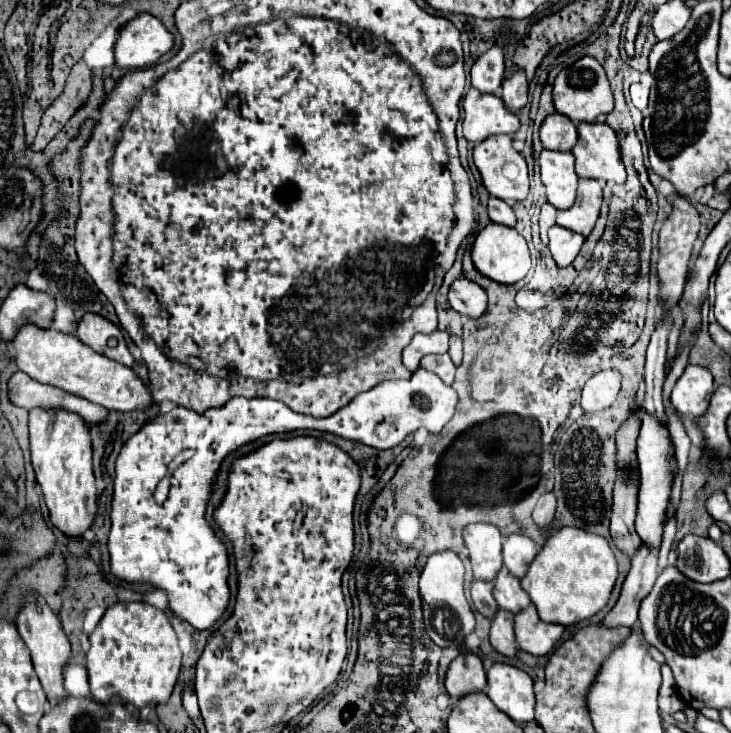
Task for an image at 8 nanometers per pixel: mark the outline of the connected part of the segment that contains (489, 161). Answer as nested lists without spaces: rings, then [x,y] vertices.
[[[492,135],[490,139],[484,139],[474,147],[472,153],[474,165],[478,167],[482,175],[482,183],[488,189],[490,195],[498,199],[512,199],[512,201],[524,201],[528,195],[528,167],[522,157],[512,147],[512,137],[510,135]]]

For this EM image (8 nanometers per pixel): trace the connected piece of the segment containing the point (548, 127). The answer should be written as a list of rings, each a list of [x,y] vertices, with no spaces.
[[[554,113],[546,117],[540,127],[540,141],[544,149],[570,151],[576,145],[576,139],[578,139],[576,125],[570,119],[566,119],[566,115]]]

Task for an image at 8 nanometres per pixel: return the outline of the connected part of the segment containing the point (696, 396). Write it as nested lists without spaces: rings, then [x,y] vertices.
[[[688,363],[682,377],[676,381],[672,389],[672,405],[676,411],[688,417],[698,417],[706,411],[712,395],[712,373],[704,365]]]

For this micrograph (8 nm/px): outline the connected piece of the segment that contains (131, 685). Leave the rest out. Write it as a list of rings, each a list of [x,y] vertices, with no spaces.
[[[116,603],[106,609],[98,627],[90,635],[90,649],[86,653],[86,669],[90,679],[90,693],[94,701],[108,703],[112,697],[118,697],[122,703],[132,705],[134,709],[142,709],[148,703],[160,705],[166,703],[174,691],[178,681],[182,663],[182,649],[178,645],[176,633],[170,625],[170,619],[164,611],[148,605],[148,603]]]

